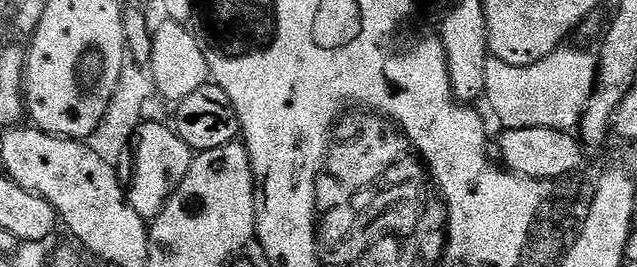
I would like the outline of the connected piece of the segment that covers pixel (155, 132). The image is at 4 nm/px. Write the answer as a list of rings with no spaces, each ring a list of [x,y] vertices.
[[[142,122],[139,125],[125,147],[117,168],[129,203],[143,219],[152,220],[162,211],[173,189],[187,175],[192,156],[190,147],[168,124]]]

